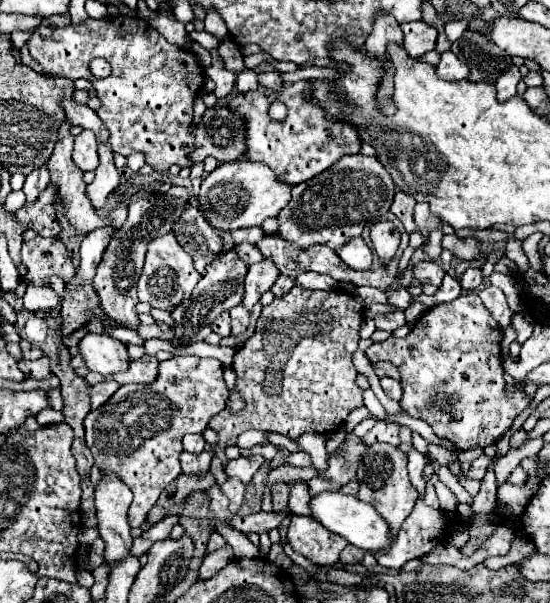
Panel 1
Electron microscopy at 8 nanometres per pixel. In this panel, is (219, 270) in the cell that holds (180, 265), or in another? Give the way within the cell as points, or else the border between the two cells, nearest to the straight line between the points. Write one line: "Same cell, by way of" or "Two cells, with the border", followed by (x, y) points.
Two cells, with the border (172, 312), (178, 305), (182, 304), (182, 301), (190, 297), (198, 281), (203, 276)

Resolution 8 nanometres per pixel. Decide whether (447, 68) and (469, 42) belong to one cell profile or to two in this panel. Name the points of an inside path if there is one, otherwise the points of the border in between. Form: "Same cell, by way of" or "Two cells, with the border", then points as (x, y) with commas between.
Two cells, with the border (450, 50), (464, 65), (468, 66), (469, 75), (467, 79)

